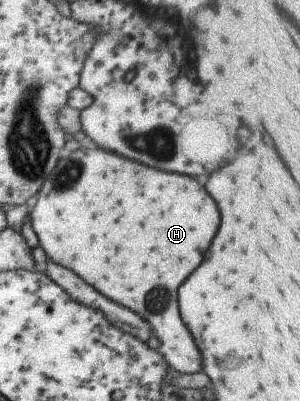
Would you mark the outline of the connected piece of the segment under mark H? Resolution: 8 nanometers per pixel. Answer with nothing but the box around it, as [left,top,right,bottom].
[28,148,218,375]

